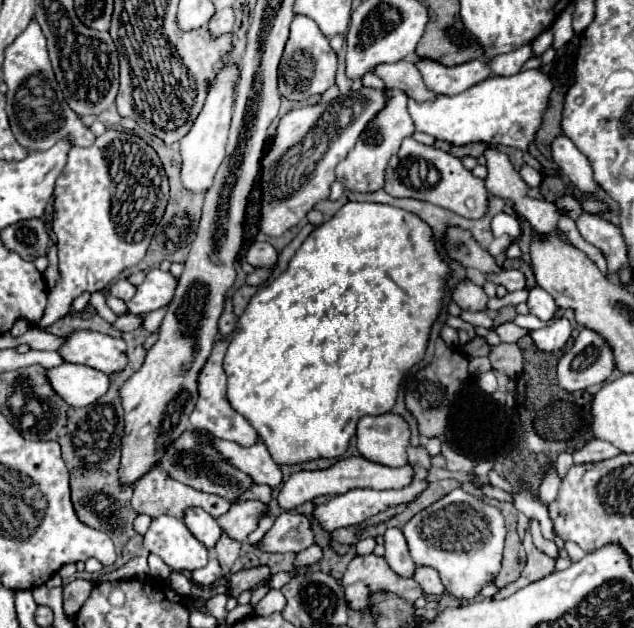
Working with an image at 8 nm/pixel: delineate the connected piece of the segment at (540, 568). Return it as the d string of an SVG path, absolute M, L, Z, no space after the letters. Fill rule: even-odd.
M526 532L526 536L524 536L524 548L526 548L526 554L528 554L528 562L526 562L520 578L516 582L512 582L510 586L502 588L494 598L512 596L520 588L524 588L524 586L528 586L528 584L532 584L532 582L536 582L536 580L540 580L540 578L544 578L544 576L548 576L556 570L556 558L540 552L532 542L530 532Z

